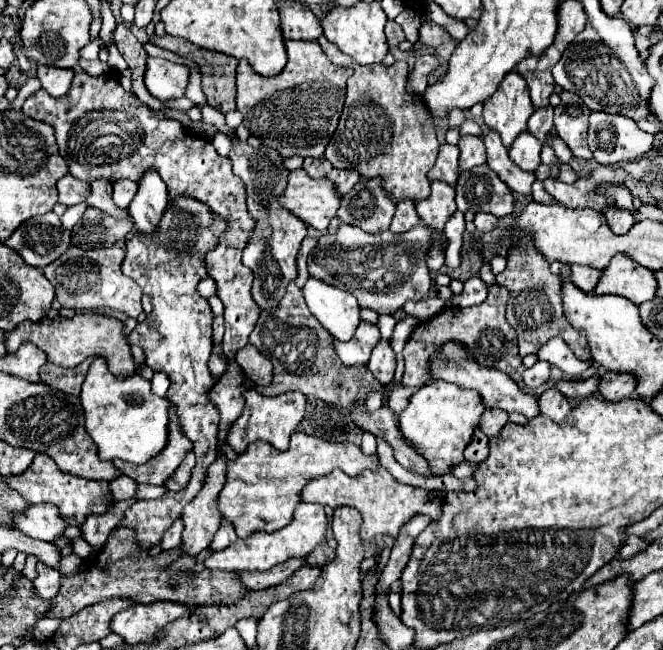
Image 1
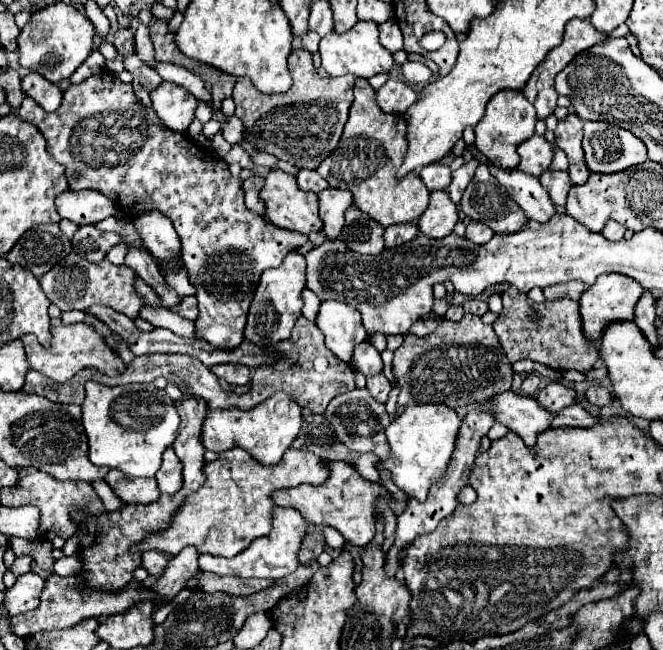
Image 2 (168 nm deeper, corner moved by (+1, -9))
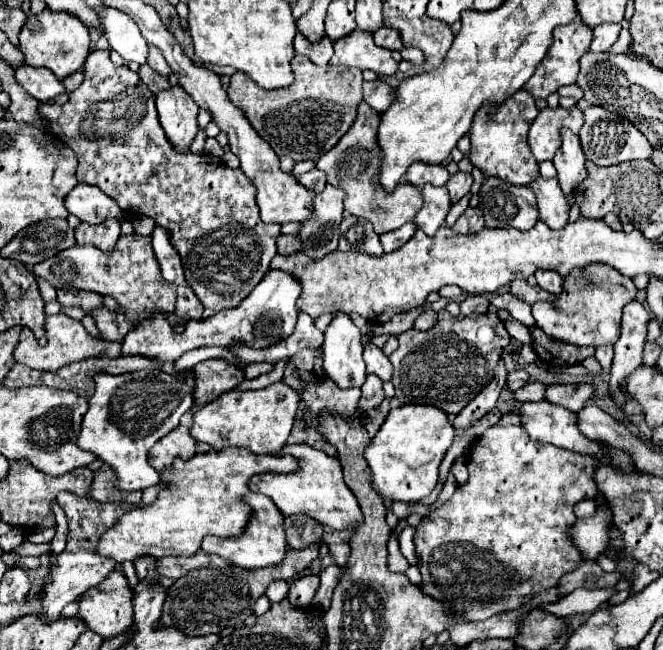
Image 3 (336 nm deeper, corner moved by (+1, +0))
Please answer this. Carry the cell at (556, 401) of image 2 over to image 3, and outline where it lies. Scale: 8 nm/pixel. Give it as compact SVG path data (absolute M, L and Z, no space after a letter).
M528 382L524 388L516 392L516 400L520 402L542 402L546 394L546 384L542 382Z

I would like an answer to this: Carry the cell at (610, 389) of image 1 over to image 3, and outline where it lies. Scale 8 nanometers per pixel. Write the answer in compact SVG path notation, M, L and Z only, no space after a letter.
M552 384L546 388L546 400L558 406L564 406L572 412L578 412L590 398L594 398L594 384Z

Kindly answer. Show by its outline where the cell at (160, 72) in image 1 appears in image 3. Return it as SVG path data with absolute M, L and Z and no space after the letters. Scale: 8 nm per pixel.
M176 84L170 86L166 92L156 94L156 108L168 140L178 150L188 150L198 132L198 106Z

